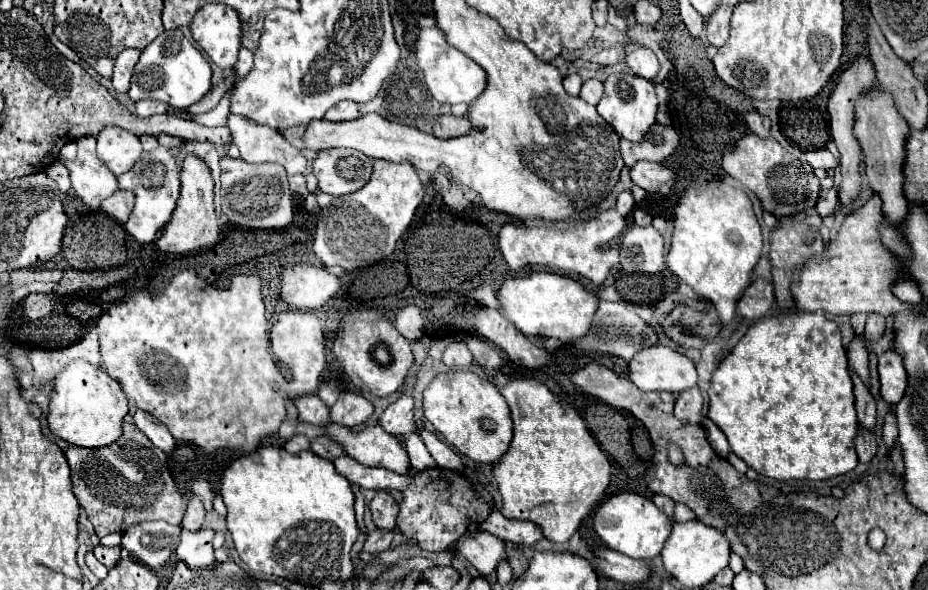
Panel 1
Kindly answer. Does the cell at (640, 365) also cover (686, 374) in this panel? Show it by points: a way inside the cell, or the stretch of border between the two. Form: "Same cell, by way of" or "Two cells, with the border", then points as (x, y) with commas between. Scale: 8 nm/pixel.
Same cell, by way of (678, 365)

